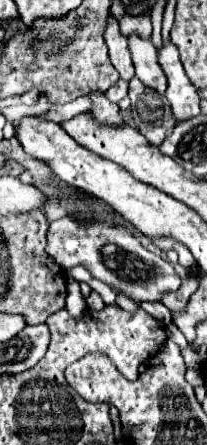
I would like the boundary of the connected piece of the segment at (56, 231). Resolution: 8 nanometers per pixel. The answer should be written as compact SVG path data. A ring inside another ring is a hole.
M66 216L50 222L46 240L46 252L58 266L62 266L64 270L84 266L94 278L126 294L134 302L160 302L166 292L180 288L180 278L174 266L168 260L146 250L124 226L112 226L106 222L80 224L72 216Z

